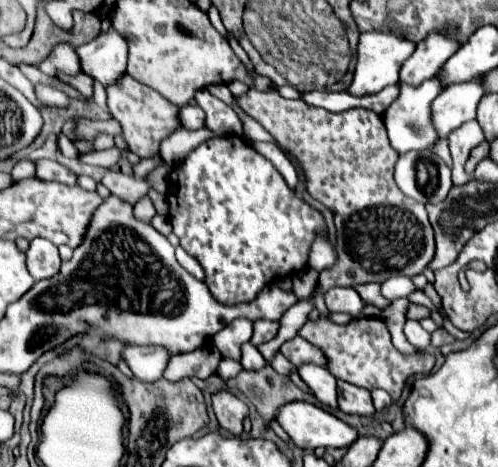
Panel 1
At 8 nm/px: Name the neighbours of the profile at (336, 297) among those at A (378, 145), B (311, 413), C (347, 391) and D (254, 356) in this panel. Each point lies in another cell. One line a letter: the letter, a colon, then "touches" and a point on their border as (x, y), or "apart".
A: touches (339, 286)
B: apart
C: apart
D: apart

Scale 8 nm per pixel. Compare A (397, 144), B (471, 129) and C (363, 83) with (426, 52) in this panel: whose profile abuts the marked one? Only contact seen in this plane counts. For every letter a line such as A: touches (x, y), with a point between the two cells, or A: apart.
A: touches (417, 85)
B: apart
C: touches (403, 63)

